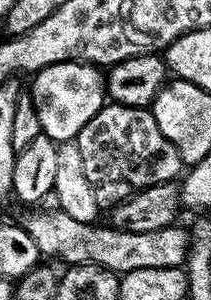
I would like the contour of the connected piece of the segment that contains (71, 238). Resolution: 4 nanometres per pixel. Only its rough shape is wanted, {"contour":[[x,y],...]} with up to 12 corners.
{"contour":[[59,208],[22,219],[45,259],[117,276],[187,263],[180,224],[122,232]]}

